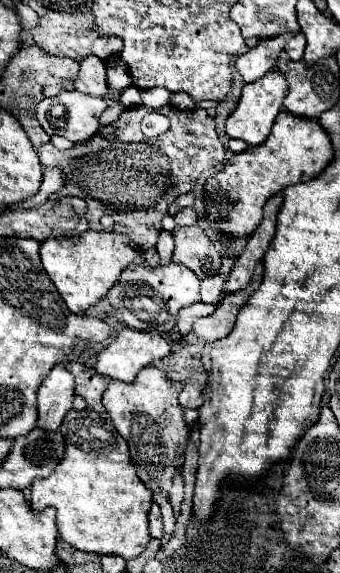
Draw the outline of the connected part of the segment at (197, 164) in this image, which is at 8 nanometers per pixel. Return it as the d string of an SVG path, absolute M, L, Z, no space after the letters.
M169 106L167 108L167 116L171 118L171 122L177 122L177 120L181 120L183 124L171 124L171 130L167 130L163 136L159 136L159 138L155 138L155 140L151 140L151 138L147 138L143 132L140 130L140 123L134 124L132 117L135 116L135 111L133 111L134 115L129 116L129 110L127 110L127 114L125 111L119 117L119 120L115 120L113 124L109 124L109 126L105 126L103 130L105 130L105 134L95 134L91 140L87 140L87 142L79 142L79 144L75 144L71 150L57 150L55 146L51 146L49 142L47 144L43 144L43 146L39 146L37 148L37 152L39 152L39 158L41 158L41 166L43 168L59 168L61 170L61 174L65 176L65 186L59 190L59 192L55 192L55 194L51 194L49 198L51 200L59 200L59 198L63 198L63 196L81 196L85 202L87 202L87 222L89 222L89 228L91 230L101 230L101 224L99 224L99 220L101 220L101 216L103 214L109 214L109 216L113 216L113 220L115 220L115 226L113 226L113 230L115 232L123 232L123 234L127 234L139 248L141 248L141 254L145 256L145 262L147 262L147 266L157 266L157 264L161 264L161 258L159 258L159 254L157 254L157 248L155 248L155 244L157 244L157 238L159 238L159 234L161 234L161 220L163 220L163 216L167 214L167 208L169 208L169 204L177 198L177 196L181 196L181 194L187 194L189 190L193 190L193 186L195 186L195 182L197 182L197 178L203 174L203 172L207 172L207 170L213 170L217 164L221 164L221 160L223 160L223 154L225 154L225 148L223 148L223 144L221 144L221 140L219 140L219 136L217 136L217 132L215 132L215 120L213 118L209 118L207 116L207 112L205 110L201 110L201 108L195 108L195 110L179 110L179 108L175 108L175 106Z

